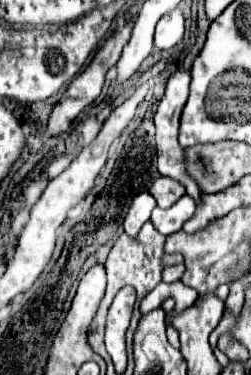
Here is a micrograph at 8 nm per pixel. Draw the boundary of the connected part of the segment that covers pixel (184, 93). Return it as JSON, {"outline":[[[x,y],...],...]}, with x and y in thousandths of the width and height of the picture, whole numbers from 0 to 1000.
{"outline":[[[701,189],[685,195],[685,205],[669,211],[661,227],[661,248],[645,259],[645,269],[629,275],[622,307],[614,307],[614,328],[622,328],[622,403],[629,403],[629,456],[645,467],[669,467],[685,477],[709,477],[717,488],[733,488],[741,515],[781,536],[781,547],[797,547],[797,509],[773,488],[773,477],[749,477],[741,456],[733,456],[733,424],[725,424],[725,392],[709,387],[709,328],[717,328],[717,301],[725,285],[749,264],[749,227],[757,227],[757,195],[741,189]]]}

